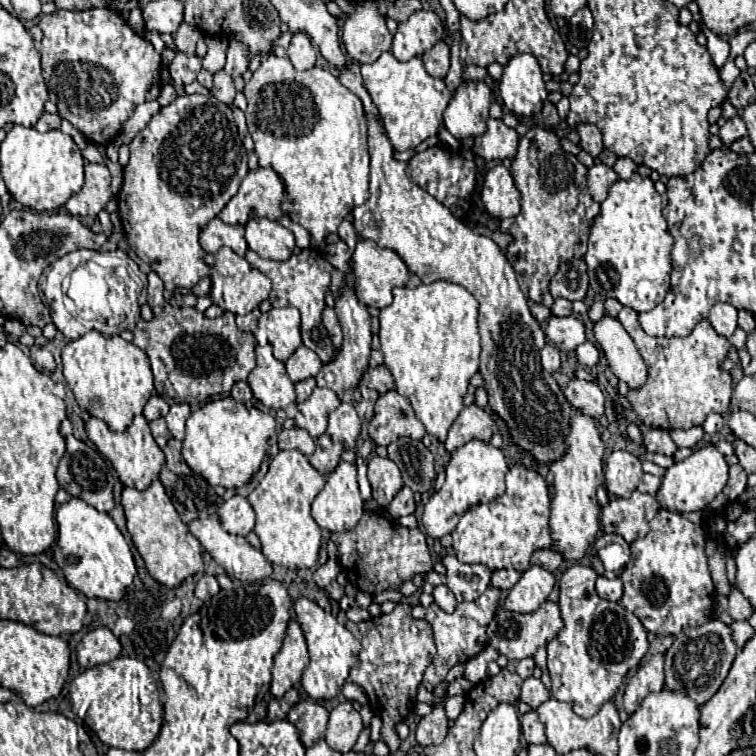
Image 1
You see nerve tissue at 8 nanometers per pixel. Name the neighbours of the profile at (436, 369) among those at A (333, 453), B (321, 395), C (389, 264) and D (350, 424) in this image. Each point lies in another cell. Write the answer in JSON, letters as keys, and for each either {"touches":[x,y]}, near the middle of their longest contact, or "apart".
{"A":"apart","B":"apart","C":{"touches":[392,296]},"D":"apart"}

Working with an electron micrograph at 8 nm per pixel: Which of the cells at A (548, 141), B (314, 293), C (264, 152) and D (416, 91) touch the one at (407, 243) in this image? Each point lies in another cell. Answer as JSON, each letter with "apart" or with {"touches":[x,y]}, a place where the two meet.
{"A":{"touches":[515,274]},"B":"apart","C":{"touches":[368,164]},"D":{"touches":[388,136]}}

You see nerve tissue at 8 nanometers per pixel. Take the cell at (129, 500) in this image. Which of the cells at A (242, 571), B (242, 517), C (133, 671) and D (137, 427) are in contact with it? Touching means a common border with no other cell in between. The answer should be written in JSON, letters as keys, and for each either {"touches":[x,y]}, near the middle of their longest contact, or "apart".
{"A":{"touches":[195,538]},"B":"apart","C":"apart","D":{"touches":[144,488]}}

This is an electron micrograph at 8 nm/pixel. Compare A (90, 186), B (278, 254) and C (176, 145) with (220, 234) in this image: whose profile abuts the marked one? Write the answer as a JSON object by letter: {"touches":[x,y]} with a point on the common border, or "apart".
{"A":"apart","B":{"touches":[245,237]},"C":{"touches":[200,232]}}

